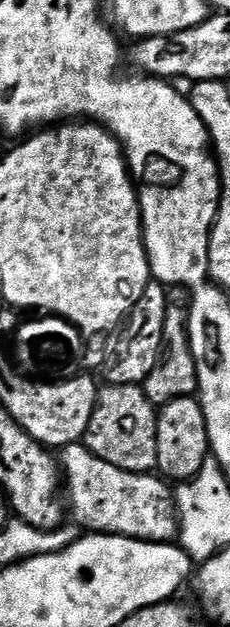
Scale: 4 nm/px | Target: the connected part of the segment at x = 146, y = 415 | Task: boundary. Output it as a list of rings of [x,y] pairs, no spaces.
[[[111,383],[98,392],[96,409],[84,436],[84,446],[96,453],[108,465],[137,475],[153,472],[158,466],[156,457],[156,425],[158,411],[138,385]]]

